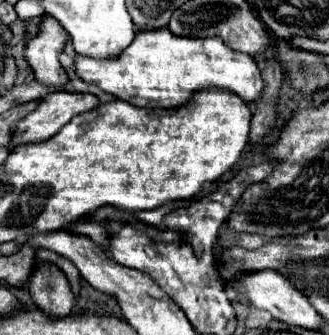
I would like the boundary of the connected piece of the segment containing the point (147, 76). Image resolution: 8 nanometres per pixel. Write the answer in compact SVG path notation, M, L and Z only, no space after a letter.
M167 28L161 30L141 30L135 34L135 40L121 52L121 56L113 60L93 60L91 56L75 56L75 74L103 92L109 92L117 96L119 100L125 100L137 108L171 108L189 102L193 92L205 90L205 88L225 88L237 92L245 102L253 102L261 96L263 80L259 74L259 68L255 60L247 54L233 52L223 44L221 38L181 38L173 36Z

